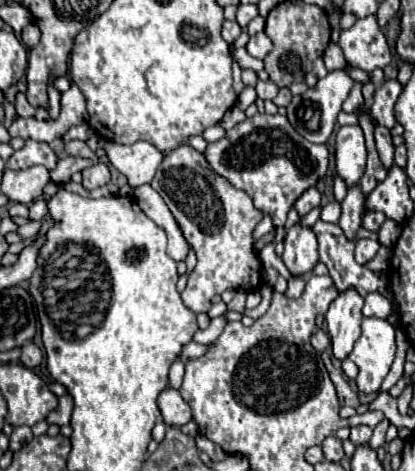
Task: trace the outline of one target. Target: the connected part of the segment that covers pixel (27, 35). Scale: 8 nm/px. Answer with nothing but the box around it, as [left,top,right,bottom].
[21,24,41,48]

